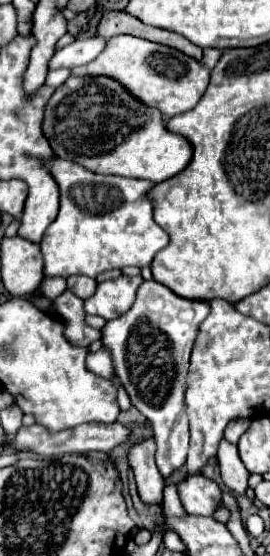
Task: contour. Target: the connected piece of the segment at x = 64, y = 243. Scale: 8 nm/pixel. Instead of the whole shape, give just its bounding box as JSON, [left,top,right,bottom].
[40,158,168,278]

